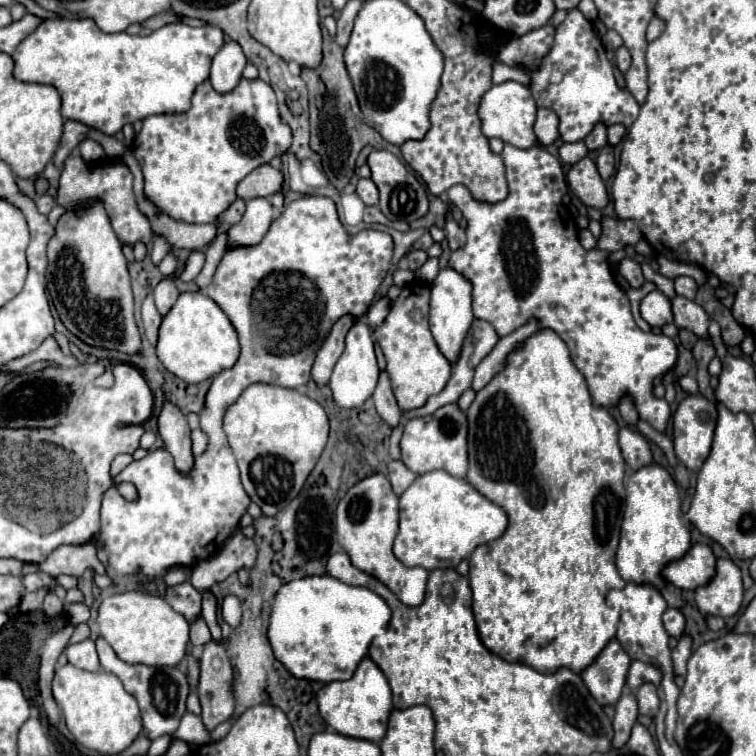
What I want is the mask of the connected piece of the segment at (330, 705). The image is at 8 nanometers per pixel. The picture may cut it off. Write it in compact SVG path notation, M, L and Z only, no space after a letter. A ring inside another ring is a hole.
M364 658L350 680L328 682L316 694L320 716L326 724L330 724L338 734L350 738L364 738L370 742L380 742L386 734L388 716L392 712L392 694L388 680L382 670L372 662L372 658Z

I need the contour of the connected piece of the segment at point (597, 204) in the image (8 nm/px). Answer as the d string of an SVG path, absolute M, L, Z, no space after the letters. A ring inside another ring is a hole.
M582 158L568 170L568 184L572 192L592 208L604 208L608 204L608 192L606 186L596 170L596 164L592 158Z

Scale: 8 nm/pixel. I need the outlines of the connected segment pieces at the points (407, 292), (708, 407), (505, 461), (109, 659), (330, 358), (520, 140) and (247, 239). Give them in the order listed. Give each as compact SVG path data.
M420 280L406 284L400 290L400 296L392 302L390 314L378 328L372 330L374 338L378 340L386 356L386 372L390 376L398 406L404 412L418 410L420 406L426 404L430 396L440 394L440 390L444 390L444 386L448 384L452 372L452 364L444 358L428 328L428 300L430 300L428 284Z
M700 394L686 396L674 414L675 454L678 462L692 472L698 472L710 454L716 418L716 404Z
M548 328L534 332L532 336L526 338L524 346L508 354L504 370L496 374L492 382L484 386L484 390L476 392L476 398L466 414L468 414L468 456L470 456L470 468L468 468L466 480L488 500L502 506L510 520L508 530L500 538L478 546L470 556L468 578L470 578L470 588L474 594L472 606L474 606L474 618L476 618L480 640L490 652L494 652L496 656L508 662L520 662L520 664L532 666L538 672L556 672L558 668L564 666L564 668L576 670L578 674L588 664L592 664L592 660L616 634L618 614L606 606L604 596L612 588L626 586L614 562L618 538L620 538L620 514L624 514L624 476L626 476L626 462L618 446L618 422L612 418L612 414L606 408L594 406L592 396L588 392L588 384L584 376L578 372L578 368L574 366L566 342L554 330L548 330Z
M104 638L96 640L96 648L98 648L102 670L118 676L120 682L124 684L124 688L138 700L140 710L142 710L142 726L146 728L148 736L154 740L164 734L174 734L180 724L180 718L186 712L186 698L190 692L186 674L182 674L178 668L170 668L170 666L156 668L156 666L146 666L146 664L128 664L116 656L116 652L108 646L108 642Z
M346 314L332 326L332 330L330 330L328 338L324 340L324 344L320 346L320 350L316 354L316 362L312 366L312 380L316 384L322 386L328 382L336 360L344 352L344 338L346 338L348 330L354 326L354 322L356 320L352 318L352 314Z
M502 82L494 84L490 90L482 94L478 116L482 122L482 132L486 138L500 138L516 148L530 148L536 144L534 136L534 120L536 120L536 104L528 90L528 86L520 82Z
M268 198L248 200L242 220L228 230L228 244L230 246L258 244L268 232L272 220L274 220L274 208L268 202Z

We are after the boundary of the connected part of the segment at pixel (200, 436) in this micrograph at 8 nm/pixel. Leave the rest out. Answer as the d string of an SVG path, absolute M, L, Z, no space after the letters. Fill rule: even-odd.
M200 428L192 430L192 452L194 452L194 456L204 454L206 448L208 448L208 436Z

